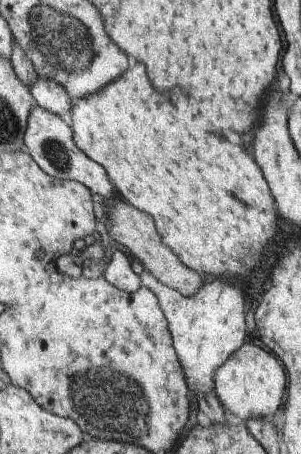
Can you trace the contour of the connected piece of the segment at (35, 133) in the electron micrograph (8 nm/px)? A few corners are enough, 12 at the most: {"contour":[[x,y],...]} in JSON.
{"contour":[[36,103],[27,151],[48,175],[79,181],[107,203],[108,172],[76,145],[72,128]]}

